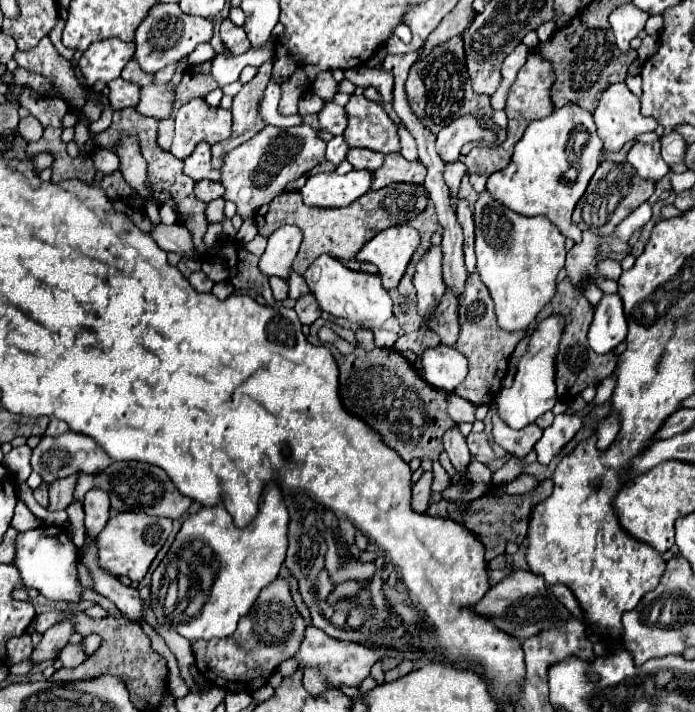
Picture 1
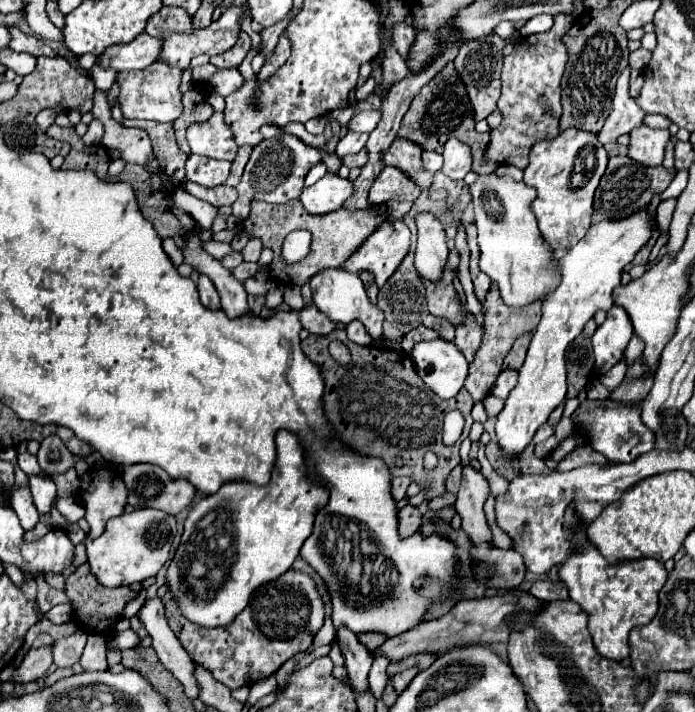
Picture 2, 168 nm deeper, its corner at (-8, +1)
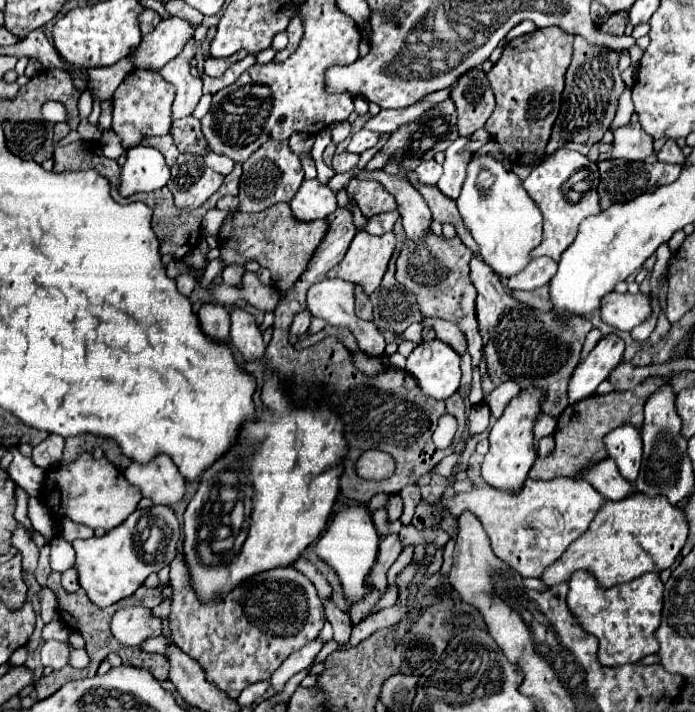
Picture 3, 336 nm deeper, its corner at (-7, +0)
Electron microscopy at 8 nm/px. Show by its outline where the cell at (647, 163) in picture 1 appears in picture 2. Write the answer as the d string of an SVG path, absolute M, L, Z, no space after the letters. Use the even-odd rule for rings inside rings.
M648 125L636 127L630 131L628 157L648 167L660 165L664 159L664 147L668 141L670 141L668 129L654 129Z

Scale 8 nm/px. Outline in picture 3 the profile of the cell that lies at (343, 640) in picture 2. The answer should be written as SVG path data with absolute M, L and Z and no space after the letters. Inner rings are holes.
M331 600L327 602L327 606L325 606L325 616L327 616L327 620L331 622L331 626L333 626L333 632L335 632L335 642L341 646L341 648L345 648L347 644L349 644L349 636L351 636L351 620L349 620L349 614L347 612L343 612L343 610L339 610Z

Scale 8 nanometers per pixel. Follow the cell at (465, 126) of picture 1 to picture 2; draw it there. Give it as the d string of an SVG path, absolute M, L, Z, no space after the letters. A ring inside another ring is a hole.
M448 139L442 155L444 155L442 173L446 177L450 177L452 181L462 181L464 175L470 171L470 165L472 165L470 147L460 143L458 139Z

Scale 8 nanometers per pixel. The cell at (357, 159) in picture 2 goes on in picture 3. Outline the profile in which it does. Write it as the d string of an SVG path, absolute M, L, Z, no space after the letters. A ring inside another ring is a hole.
M343 152L343 154L337 154L337 156L333 158L331 168L333 168L335 172L349 172L349 170L353 170L353 168L357 166L357 162L359 162L359 154Z

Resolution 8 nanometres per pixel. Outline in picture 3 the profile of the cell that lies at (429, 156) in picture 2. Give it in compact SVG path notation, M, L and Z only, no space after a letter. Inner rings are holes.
M427 160L427 162L419 164L415 172L417 172L417 176L419 176L419 180L423 184L437 184L439 178L441 178L441 174L443 174L443 168L435 160Z

